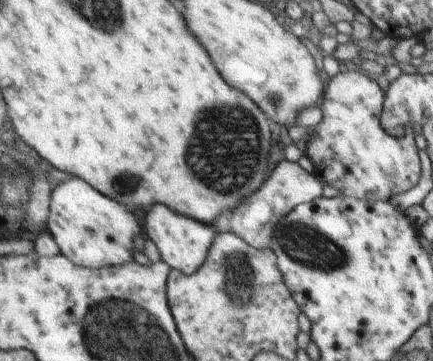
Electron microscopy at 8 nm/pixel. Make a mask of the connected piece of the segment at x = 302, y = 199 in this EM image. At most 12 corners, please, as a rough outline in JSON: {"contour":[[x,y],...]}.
{"contour":[[284,159],[233,208],[230,230],[268,249],[279,220],[322,197],[321,182]]}

